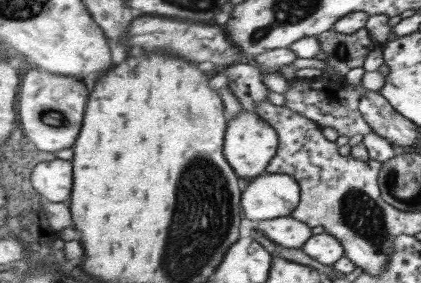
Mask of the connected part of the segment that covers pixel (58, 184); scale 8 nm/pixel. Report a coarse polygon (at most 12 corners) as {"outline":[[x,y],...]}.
{"outline":[[73,161],[39,163],[31,182],[48,201],[68,202]]}

